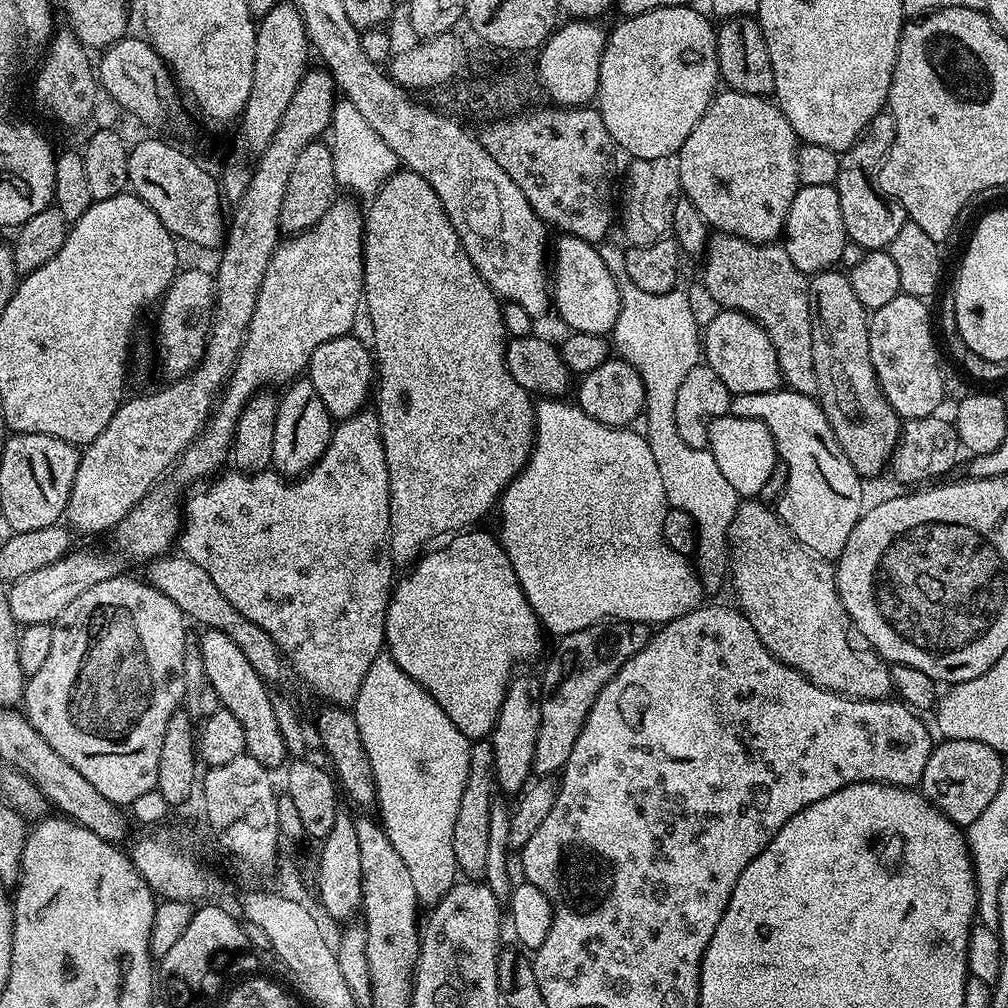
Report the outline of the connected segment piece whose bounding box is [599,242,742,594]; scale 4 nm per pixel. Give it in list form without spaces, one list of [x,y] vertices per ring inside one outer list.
[[[608,243],[599,245],[600,257],[602,262],[606,262],[606,270],[610,270],[620,295],[620,309],[610,340],[615,351],[616,348],[620,351],[617,352],[619,359],[634,366],[634,370],[638,370],[642,378],[642,425],[644,424],[643,431],[650,446],[650,454],[654,454],[654,463],[658,465],[668,507],[686,510],[686,514],[694,518],[698,530],[698,546],[694,557],[696,577],[700,579],[705,593],[712,594],[726,584],[730,576],[728,531],[742,499],[734,487],[726,482],[725,475],[714,460],[714,454],[707,447],[695,449],[694,446],[688,446],[675,426],[678,390],[681,389],[686,374],[702,360],[702,328],[699,323],[696,325],[696,312],[686,293],[673,290],[666,294],[646,294],[646,290],[638,290],[638,286],[630,282],[630,274],[626,274],[625,249]]]

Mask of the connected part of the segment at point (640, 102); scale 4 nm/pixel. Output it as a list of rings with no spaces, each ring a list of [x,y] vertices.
[[[688,4],[650,9],[620,22],[613,32],[607,33],[601,55],[600,82],[595,99],[602,122],[606,122],[613,145],[619,151],[621,148],[629,152],[629,157],[650,160],[677,154],[686,138],[690,138],[690,130],[698,126],[698,118],[706,114],[721,83],[716,57],[717,29],[714,24],[712,28],[711,22]]]

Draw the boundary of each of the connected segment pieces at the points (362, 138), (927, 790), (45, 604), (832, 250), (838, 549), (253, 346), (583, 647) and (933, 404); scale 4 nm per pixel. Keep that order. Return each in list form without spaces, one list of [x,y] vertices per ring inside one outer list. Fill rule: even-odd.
[[[343,98],[337,99],[332,111],[332,127],[330,129],[330,147],[334,158],[334,174],[337,185],[341,189],[349,188],[356,196],[371,198],[378,194],[384,181],[401,167],[400,159],[378,138],[374,126],[358,114],[358,106]]]
[[[941,739],[926,762],[922,795],[955,824],[967,826],[990,806],[998,786],[1002,786],[1002,762],[1005,757],[982,742]]]
[[[71,551],[58,562],[50,562],[50,566],[42,566],[42,570],[34,570],[34,574],[26,574],[22,578],[11,581],[7,589],[10,602],[10,614],[17,625],[52,624],[78,598],[86,594],[86,590],[98,586],[98,582],[106,582],[117,575],[118,568],[112,560],[104,556],[95,556],[92,552]]]
[[[836,185],[797,188],[794,202],[790,202],[790,210],[786,214],[782,233],[782,246],[786,254],[790,254],[790,262],[794,262],[794,266],[798,266],[798,270],[805,274],[835,269],[842,258],[842,248],[848,242]]]
[[[777,390],[732,396],[730,412],[765,423],[776,444],[777,457],[788,467],[778,507],[781,522],[814,554],[829,562],[839,560],[846,538],[850,538],[850,530],[859,522],[866,503],[860,485],[862,477],[850,466],[850,458],[846,458],[819,403],[811,396]]]
[[[333,206],[313,228],[308,231],[299,233],[295,238],[288,238],[277,247],[276,252],[270,258],[270,266],[266,266],[266,278],[262,278],[262,290],[258,290],[258,302],[254,306],[254,318],[250,318],[250,330],[246,342],[240,351],[240,357],[236,363],[236,368],[232,372],[231,379],[228,383],[212,413],[207,424],[204,426],[203,432],[197,436],[196,441],[185,450],[183,456],[178,461],[178,468],[181,468],[188,476],[208,476],[211,477],[217,471],[223,460],[227,461],[230,456],[230,449],[232,446],[232,435],[236,432],[236,423],[242,414],[242,410],[246,406],[246,402],[251,396],[255,396],[257,392],[261,391],[265,386],[272,386],[268,384],[280,384],[283,380],[292,382],[297,379],[307,369],[310,358],[314,354],[314,350],[318,350],[318,346],[322,346],[322,342],[330,342],[339,336],[349,335],[353,331],[352,327],[356,324],[356,315],[361,315],[362,301],[364,298],[364,216],[356,208],[340,208],[341,206]]]
[[[601,622],[586,630],[578,630],[574,634],[559,637],[556,653],[552,656],[552,664],[556,667],[556,684],[547,685],[540,701],[542,718],[538,726],[538,742],[534,746],[532,771],[537,777],[551,777],[563,769],[564,763],[570,758],[570,750],[574,750],[574,742],[598,698],[598,694],[622,670],[622,666],[638,650],[648,644],[650,628],[647,624],[629,624],[627,622]]]
[[[901,294],[875,309],[868,318],[870,362],[876,371],[876,381],[892,409],[904,420],[933,415],[946,400],[940,373],[942,357],[936,353],[932,320],[924,304],[927,303],[919,296]]]

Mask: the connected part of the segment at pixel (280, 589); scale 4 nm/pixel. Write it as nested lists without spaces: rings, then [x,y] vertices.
[[[372,410],[355,412],[348,420],[341,420],[333,427],[332,437],[322,454],[322,458],[309,471],[297,475],[295,479],[275,470],[253,472],[251,474],[239,470],[231,470],[225,476],[217,475],[201,492],[196,492],[182,504],[182,527],[178,537],[179,551],[190,562],[198,562],[210,578],[214,578],[214,586],[226,594],[226,599],[250,618],[279,646],[281,653],[292,668],[317,692],[325,696],[332,706],[352,706],[358,698],[358,690],[362,686],[362,678],[366,678],[366,670],[374,663],[386,648],[384,643],[384,627],[388,613],[388,601],[394,587],[394,565],[388,535],[390,534],[390,478],[386,466],[386,450],[380,433],[380,417]]]

